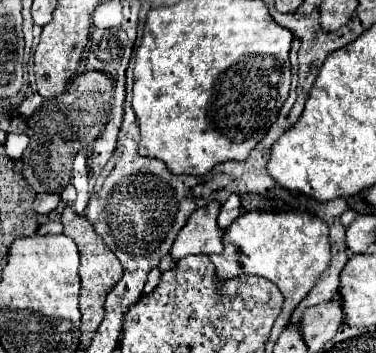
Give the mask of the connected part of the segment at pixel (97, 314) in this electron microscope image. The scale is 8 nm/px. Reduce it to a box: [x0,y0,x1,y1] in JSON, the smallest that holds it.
[61,206,123,332]

